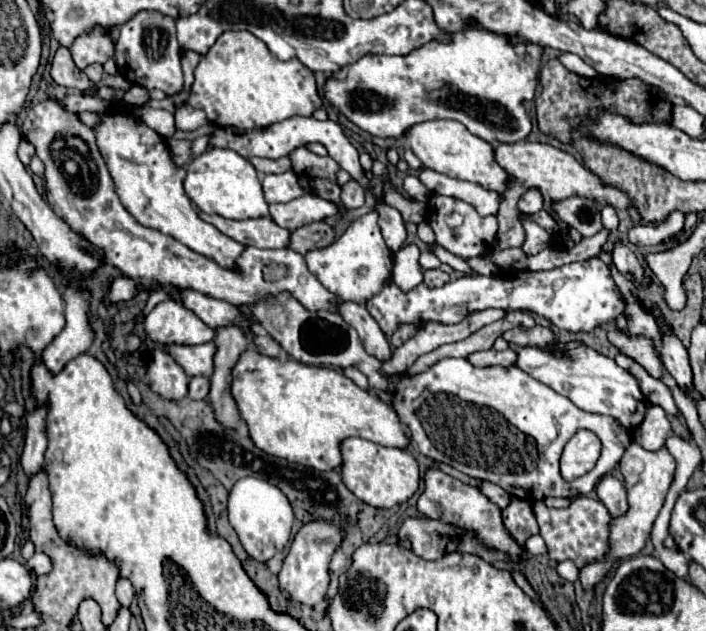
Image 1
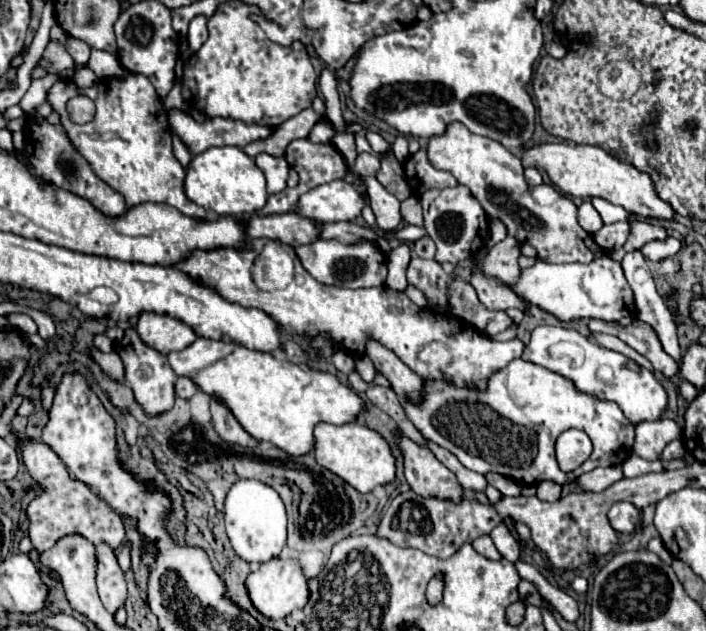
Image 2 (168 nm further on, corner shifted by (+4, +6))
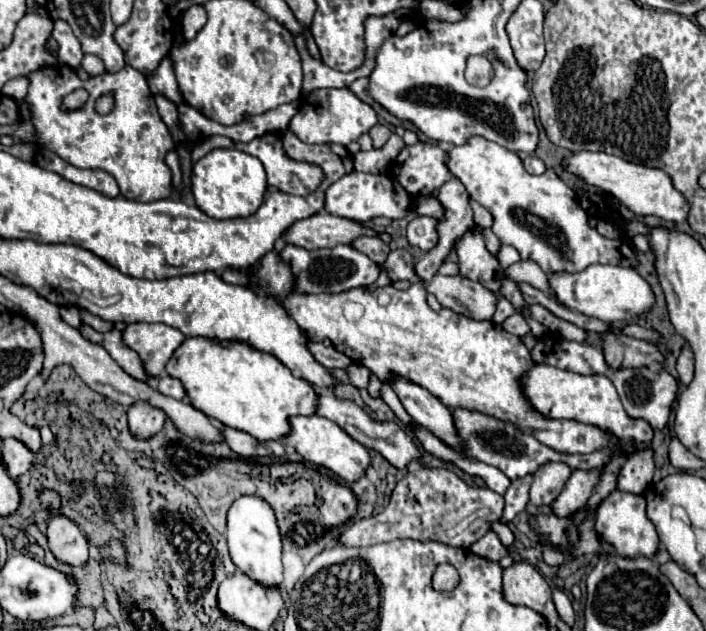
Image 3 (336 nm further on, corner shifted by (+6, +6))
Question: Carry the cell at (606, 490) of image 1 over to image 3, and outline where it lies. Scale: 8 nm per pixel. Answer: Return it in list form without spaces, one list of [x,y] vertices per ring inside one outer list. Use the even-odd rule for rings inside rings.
[[[612,491],[596,511],[596,531],[598,535],[612,543],[618,555],[644,555],[644,557],[654,557],[658,549],[658,535],[656,529],[652,527],[652,521],[646,517],[646,499],[642,495],[632,495],[624,491]]]

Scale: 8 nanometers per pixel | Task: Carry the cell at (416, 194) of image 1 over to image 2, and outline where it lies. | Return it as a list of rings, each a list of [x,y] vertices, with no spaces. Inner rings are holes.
[[[399,134],[396,137],[396,141],[392,143],[392,151],[394,151],[394,155],[396,155],[396,159],[400,161],[400,163],[404,163],[406,159],[408,159],[408,139],[404,136]]]

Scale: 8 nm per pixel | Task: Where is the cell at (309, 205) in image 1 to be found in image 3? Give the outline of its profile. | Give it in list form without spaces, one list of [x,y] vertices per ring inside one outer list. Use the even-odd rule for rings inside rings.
[[[352,171],[342,179],[338,179],[336,183],[332,183],[324,195],[326,213],[358,223],[370,221],[380,215],[388,219],[402,219],[410,209],[412,209],[412,197],[404,191],[404,187],[400,187],[400,183],[396,183],[392,175],[370,175],[370,173]]]

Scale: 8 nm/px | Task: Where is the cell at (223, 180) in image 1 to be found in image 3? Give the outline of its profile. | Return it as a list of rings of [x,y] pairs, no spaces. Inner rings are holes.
[[[214,149],[192,167],[192,195],[196,205],[214,219],[248,217],[256,213],[266,191],[266,173],[262,163],[238,149]]]

